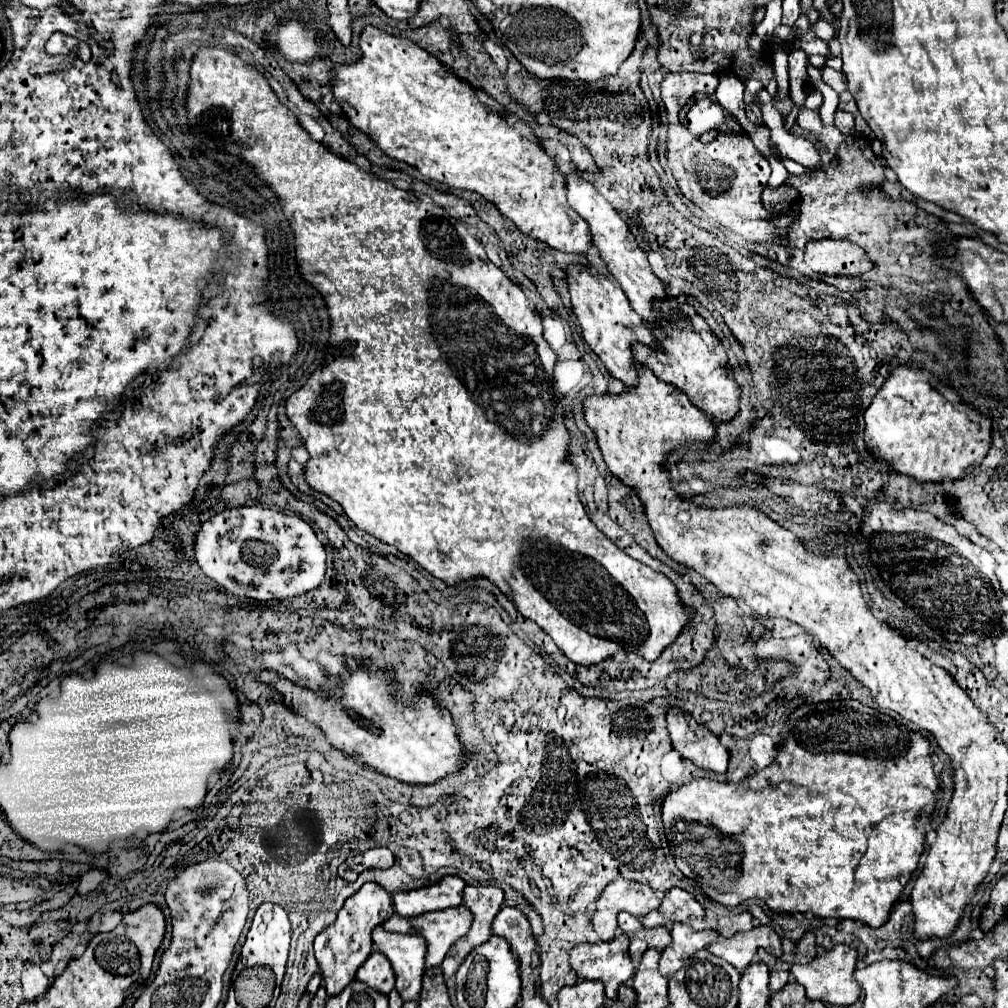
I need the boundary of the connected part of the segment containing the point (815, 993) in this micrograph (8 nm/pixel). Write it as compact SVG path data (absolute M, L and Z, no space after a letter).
M844 944L834 946L824 956L816 956L810 964L794 964L790 966L790 974L796 982L800 982L806 988L806 996L810 1000L822 1000L824 1004L838 1004L838 1006L850 1006L860 998L860 988L852 980L852 972L856 970L856 950Z

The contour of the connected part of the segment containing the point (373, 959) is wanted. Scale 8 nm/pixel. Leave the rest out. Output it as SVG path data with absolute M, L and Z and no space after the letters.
M372 952L370 958L366 960L366 964L362 964L356 972L356 980L364 982L366 986L390 994L394 990L394 972L392 966L388 962L386 956L382 956L380 952Z

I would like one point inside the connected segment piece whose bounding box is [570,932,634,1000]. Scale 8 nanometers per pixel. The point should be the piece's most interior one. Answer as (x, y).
(609, 962)

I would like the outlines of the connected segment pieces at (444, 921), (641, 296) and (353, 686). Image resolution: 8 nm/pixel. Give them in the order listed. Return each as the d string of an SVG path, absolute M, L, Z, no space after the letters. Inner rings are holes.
M466 906L448 908L446 912L430 912L426 916L414 916L414 918L402 918L398 914L392 914L382 926L386 932L404 934L406 930L412 934L418 934L426 940L428 952L426 952L426 968L440 966L448 948L462 938L472 924L472 912Z
M566 174L566 190L568 190L568 204L570 208L574 208L588 224L590 234L592 234L592 244L598 248L602 262L606 264L608 272L614 276L614 280L618 280L618 284L622 286L622 290L626 292L632 308L646 320L646 322L654 322L656 314L652 312L654 308L654 300L662 300L666 298L664 286L662 282L654 276L644 250L640 250L634 234L630 232L628 224L620 218L620 214L608 204L608 200L598 194L598 190L594 188L592 182L584 180L578 174Z
M360 666L350 668L352 680L344 686L342 700L336 698L320 698L312 690L302 688L286 680L278 672L262 672L258 674L258 682L266 682L284 694L284 702L290 710L302 714L310 722L318 724L328 736L330 744L340 748L346 756L358 752L362 762L376 768L378 772L398 778L410 784L432 784L438 778L456 772L464 766L462 748L456 738L456 728L446 710L438 708L434 700L426 694L416 702L418 706L402 706L394 702L396 682L392 676L368 674ZM362 720L370 722L374 728L364 726Z

